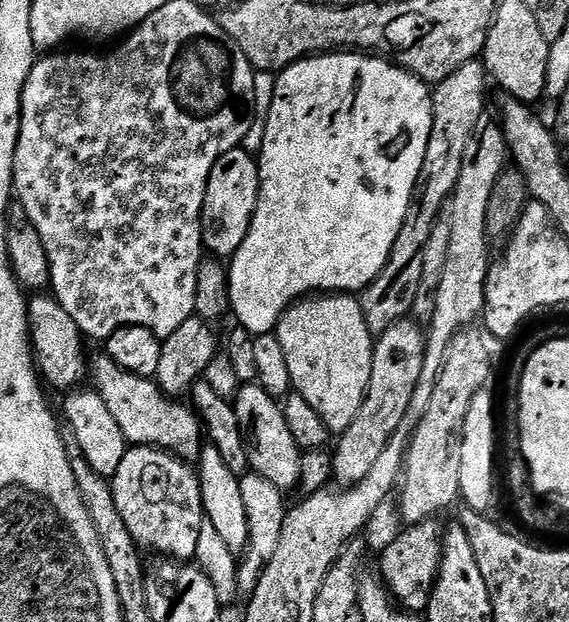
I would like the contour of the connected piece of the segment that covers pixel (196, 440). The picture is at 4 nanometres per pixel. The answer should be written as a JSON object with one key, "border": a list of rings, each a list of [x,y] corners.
{"border":[[[107,352],[93,353],[90,358],[90,382],[97,394],[106,400],[106,409],[114,415],[122,436],[132,446],[154,446],[192,464],[202,449],[202,423],[193,407],[164,393],[155,380],[126,372]]]}

